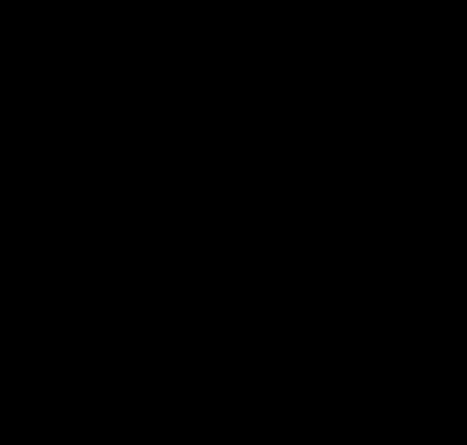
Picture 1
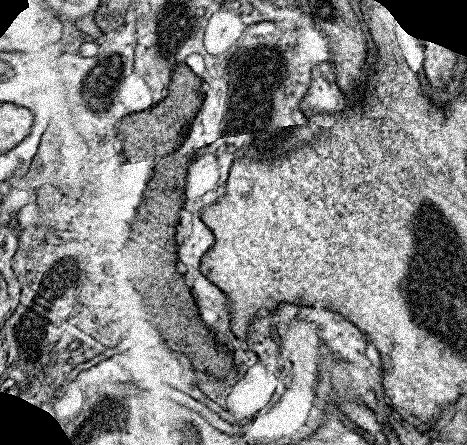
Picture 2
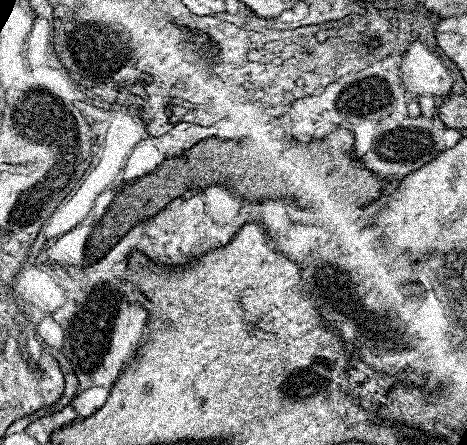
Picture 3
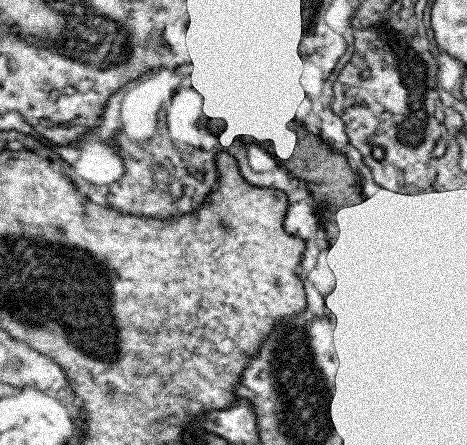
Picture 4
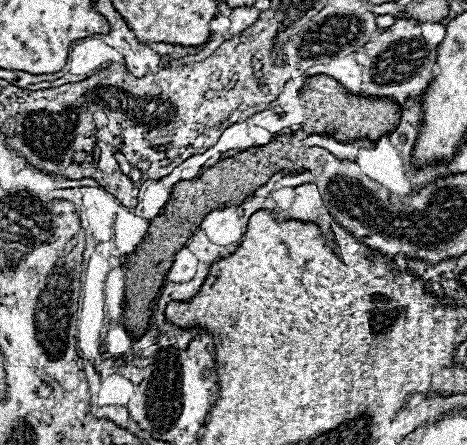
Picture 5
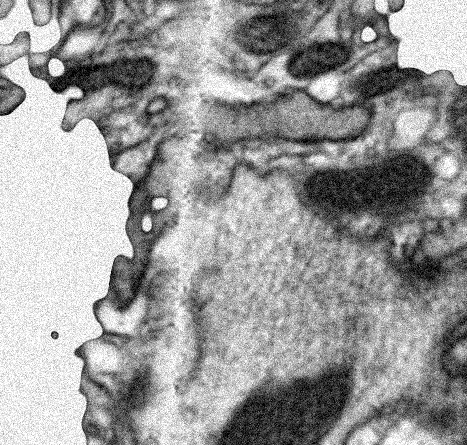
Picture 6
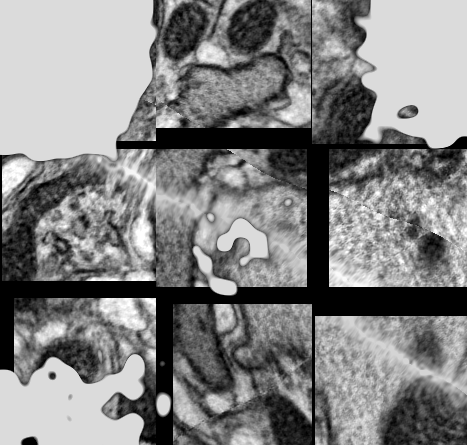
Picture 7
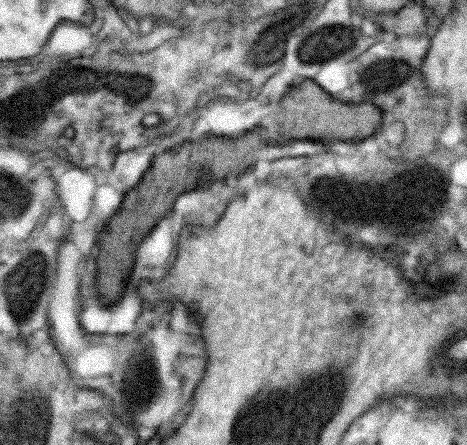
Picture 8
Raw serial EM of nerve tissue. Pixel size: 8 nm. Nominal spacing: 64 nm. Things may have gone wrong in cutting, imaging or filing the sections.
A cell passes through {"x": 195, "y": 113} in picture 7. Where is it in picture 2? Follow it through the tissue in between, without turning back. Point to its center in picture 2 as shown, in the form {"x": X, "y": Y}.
{"x": 150, "y": 136}

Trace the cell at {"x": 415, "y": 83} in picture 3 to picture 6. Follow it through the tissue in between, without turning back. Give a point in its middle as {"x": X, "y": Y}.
{"x": 369, "y": 6}

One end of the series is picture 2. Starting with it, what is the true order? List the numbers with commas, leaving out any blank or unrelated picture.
2, 4, 6, 8, 7, 5, 3

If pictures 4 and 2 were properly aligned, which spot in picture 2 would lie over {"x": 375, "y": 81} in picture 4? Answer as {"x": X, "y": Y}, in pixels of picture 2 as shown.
{"x": 70, "y": 335}

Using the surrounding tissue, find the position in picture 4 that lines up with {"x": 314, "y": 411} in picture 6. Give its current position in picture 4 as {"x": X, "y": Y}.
{"x": 76, "y": 324}

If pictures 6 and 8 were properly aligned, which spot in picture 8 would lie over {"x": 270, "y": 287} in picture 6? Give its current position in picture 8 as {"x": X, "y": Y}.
{"x": 275, "y": 279}

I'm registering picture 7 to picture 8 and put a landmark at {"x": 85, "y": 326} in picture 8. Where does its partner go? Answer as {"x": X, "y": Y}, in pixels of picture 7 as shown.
{"x": 214, "y": 410}

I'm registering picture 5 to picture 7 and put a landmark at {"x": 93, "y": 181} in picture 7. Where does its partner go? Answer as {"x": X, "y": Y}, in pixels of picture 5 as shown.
{"x": 145, "y": 121}

